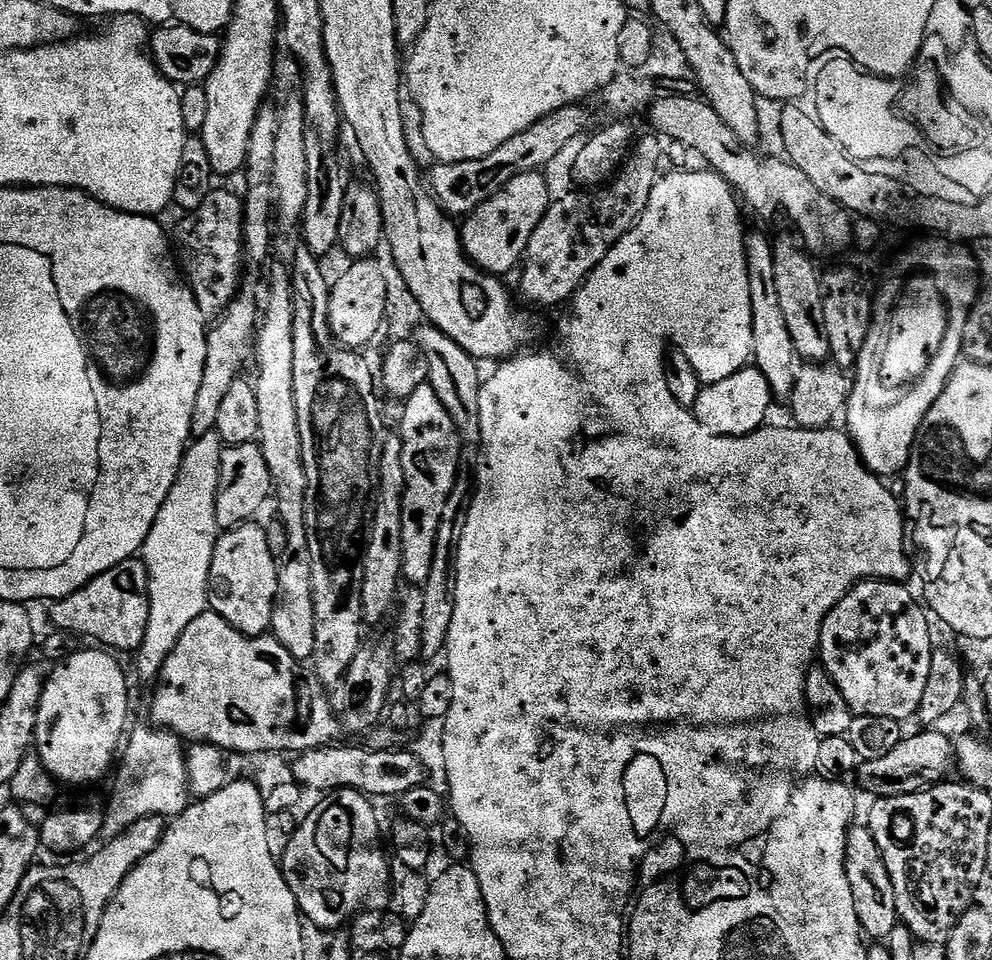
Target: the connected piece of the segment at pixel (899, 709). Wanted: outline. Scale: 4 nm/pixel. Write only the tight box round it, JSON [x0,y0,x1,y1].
[818,580,934,721]

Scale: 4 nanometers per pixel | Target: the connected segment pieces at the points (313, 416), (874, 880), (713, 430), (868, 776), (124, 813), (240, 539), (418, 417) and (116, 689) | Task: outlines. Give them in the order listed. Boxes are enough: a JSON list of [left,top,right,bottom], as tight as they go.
[[290,247,385,686],[844,824,898,942],[694,366,774,436],[858,730,956,797],[102,722,190,841],[208,522,278,636],[398,384,460,586],[34,651,129,785]]

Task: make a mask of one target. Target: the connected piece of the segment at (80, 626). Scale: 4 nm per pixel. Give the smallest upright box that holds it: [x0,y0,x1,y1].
[51,558,150,653]

